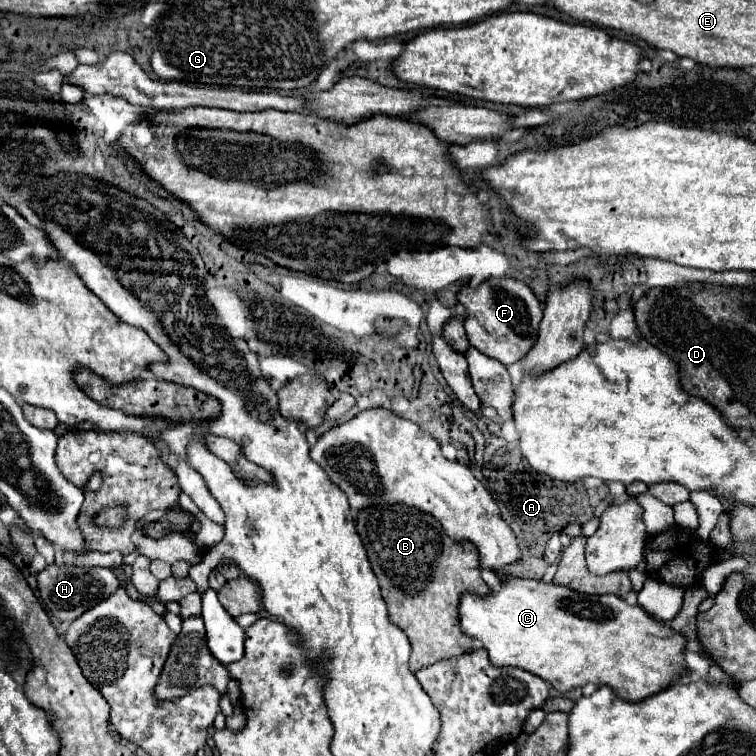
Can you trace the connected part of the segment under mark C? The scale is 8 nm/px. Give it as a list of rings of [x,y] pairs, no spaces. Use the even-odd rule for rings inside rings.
[[[504,576],[500,590],[490,590],[486,596],[464,592],[458,604],[458,616],[462,632],[472,640],[482,642],[482,648],[488,650],[494,666],[516,666],[528,670],[552,684],[558,692],[568,692],[592,682],[596,686],[614,688],[626,700],[642,700],[664,690],[676,674],[686,668],[682,660],[686,644],[684,636],[674,632],[668,624],[650,620],[638,604],[628,604],[624,598],[614,594],[590,596],[554,582]]]

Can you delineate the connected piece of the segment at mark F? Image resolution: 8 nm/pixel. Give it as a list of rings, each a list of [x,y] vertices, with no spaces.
[[[504,276],[504,278],[488,278],[476,288],[472,288],[470,284],[464,284],[458,292],[458,302],[468,312],[468,316],[464,318],[464,328],[466,328],[468,342],[474,348],[478,348],[482,354],[500,360],[504,366],[514,364],[516,360],[520,360],[532,348],[534,340],[538,338],[538,322],[542,318],[542,308],[540,308],[540,302],[536,300],[534,292],[520,280]]]

